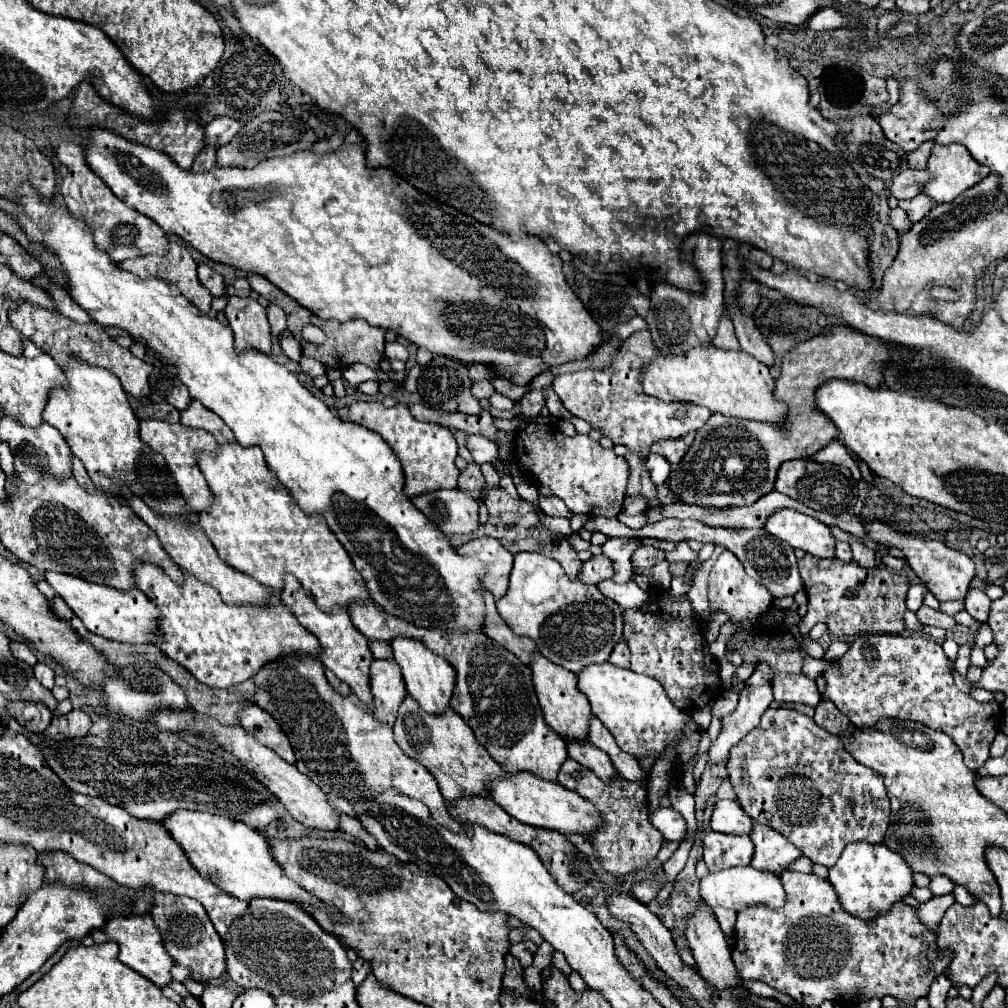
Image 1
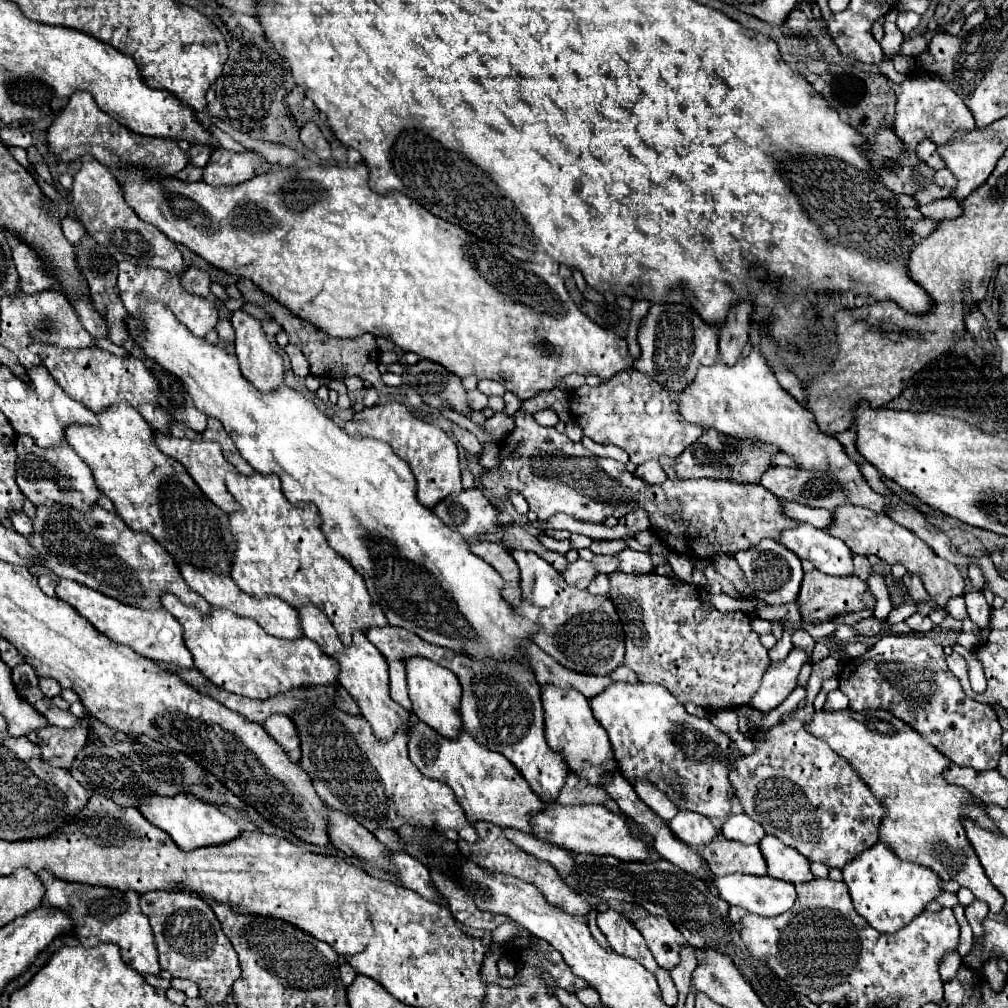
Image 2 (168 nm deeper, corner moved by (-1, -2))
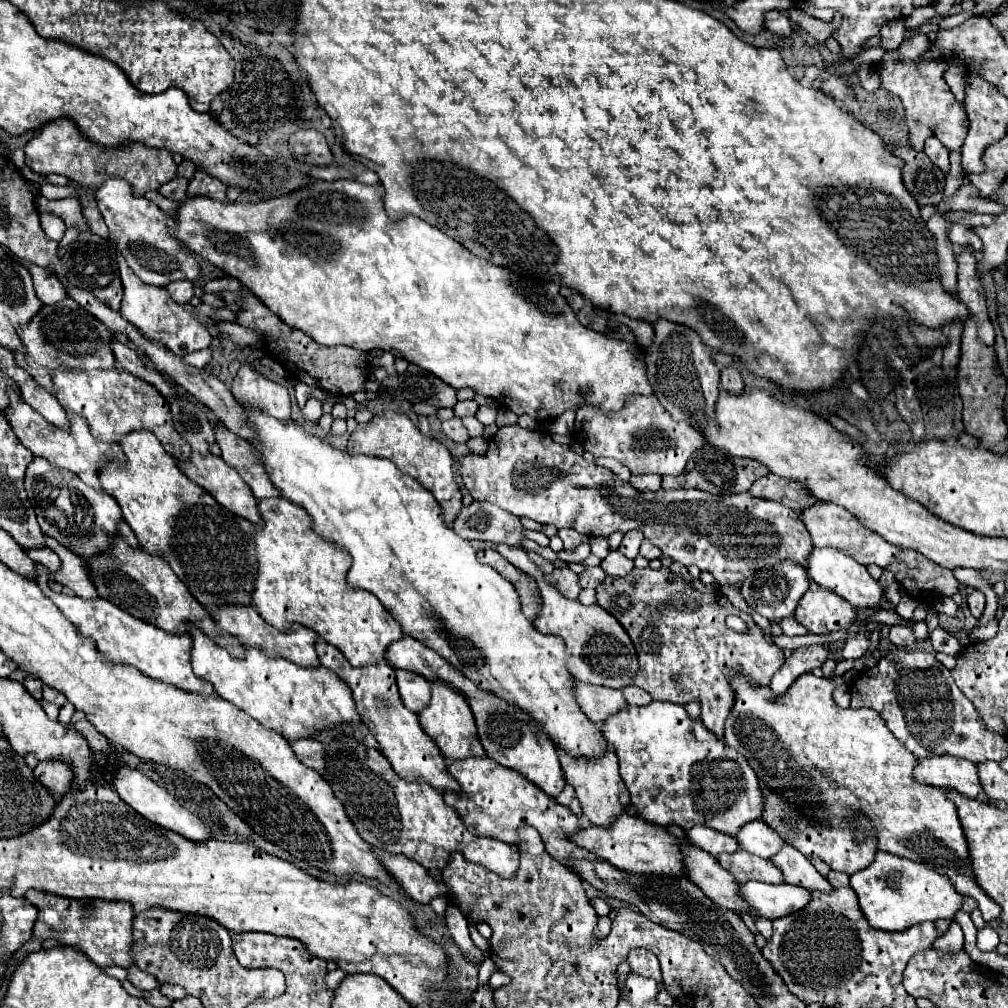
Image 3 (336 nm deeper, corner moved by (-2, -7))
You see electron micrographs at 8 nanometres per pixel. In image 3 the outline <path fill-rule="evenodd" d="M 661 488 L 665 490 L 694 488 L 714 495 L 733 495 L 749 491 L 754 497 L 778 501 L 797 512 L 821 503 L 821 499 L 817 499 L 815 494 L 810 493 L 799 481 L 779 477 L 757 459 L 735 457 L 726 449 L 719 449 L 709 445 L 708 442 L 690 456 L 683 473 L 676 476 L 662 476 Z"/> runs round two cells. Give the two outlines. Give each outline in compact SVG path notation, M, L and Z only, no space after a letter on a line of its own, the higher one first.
M705 442L701 449L690 456L683 473L676 476L662 476L661 488L665 490L694 488L714 495L733 495L749 491L754 481L758 480L759 477L769 475L770 472L771 470L757 459L735 457L730 455L726 449L719 449Z
M772 472L754 481L749 493L760 499L778 501L797 512L821 503L821 499L817 499L799 481L779 477Z

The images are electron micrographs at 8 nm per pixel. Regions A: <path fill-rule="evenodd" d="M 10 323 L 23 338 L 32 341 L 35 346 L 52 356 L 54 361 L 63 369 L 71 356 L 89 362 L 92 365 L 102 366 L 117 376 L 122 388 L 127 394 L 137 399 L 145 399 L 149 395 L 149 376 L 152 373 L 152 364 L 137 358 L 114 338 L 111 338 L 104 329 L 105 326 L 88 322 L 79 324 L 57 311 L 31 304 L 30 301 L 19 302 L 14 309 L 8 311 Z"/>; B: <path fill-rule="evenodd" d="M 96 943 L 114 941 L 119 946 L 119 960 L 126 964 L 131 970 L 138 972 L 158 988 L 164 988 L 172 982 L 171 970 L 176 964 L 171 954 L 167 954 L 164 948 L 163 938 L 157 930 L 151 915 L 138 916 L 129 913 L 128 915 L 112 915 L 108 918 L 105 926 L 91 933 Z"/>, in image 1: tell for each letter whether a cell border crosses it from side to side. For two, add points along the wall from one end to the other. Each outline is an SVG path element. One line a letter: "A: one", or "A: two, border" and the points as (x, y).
A: one
B: one

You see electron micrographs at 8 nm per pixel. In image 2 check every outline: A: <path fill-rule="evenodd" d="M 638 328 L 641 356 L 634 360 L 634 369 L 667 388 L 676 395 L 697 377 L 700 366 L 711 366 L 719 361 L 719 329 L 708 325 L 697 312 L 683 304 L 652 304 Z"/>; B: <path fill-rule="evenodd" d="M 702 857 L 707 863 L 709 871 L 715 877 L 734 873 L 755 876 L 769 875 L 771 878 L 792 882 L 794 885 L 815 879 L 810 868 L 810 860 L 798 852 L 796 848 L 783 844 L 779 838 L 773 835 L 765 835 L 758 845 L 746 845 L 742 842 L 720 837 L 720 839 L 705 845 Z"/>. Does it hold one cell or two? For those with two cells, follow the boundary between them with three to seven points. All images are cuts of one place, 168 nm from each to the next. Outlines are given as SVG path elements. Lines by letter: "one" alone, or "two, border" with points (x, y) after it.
A: one
B: two, border (758, 845), (766, 863), (768, 874)

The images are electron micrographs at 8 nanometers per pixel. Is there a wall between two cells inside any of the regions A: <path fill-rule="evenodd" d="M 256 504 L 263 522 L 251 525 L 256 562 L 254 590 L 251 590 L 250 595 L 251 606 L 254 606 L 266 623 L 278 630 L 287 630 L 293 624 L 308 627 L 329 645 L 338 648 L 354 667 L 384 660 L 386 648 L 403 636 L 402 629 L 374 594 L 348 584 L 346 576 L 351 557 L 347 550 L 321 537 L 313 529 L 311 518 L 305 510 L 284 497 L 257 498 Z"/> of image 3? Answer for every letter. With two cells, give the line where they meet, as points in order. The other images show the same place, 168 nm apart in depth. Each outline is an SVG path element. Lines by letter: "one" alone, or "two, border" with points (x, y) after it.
A: one

